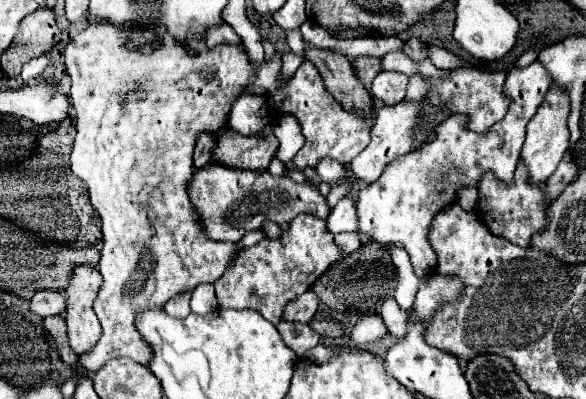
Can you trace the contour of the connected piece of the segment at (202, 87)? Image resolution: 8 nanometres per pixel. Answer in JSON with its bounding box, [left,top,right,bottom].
[64,21,372,373]

